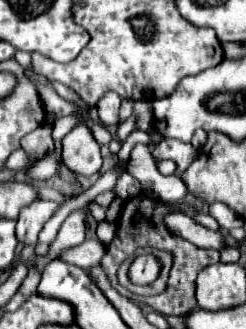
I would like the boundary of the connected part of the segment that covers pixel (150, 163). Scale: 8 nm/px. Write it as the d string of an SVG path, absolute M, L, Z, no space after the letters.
M138 144L132 150L130 162L128 162L128 172L136 180L140 180L142 192L154 200L178 204L190 194L188 186L182 182L180 176L176 176L176 174L164 176L158 172L156 162L154 162L150 148L146 144Z

